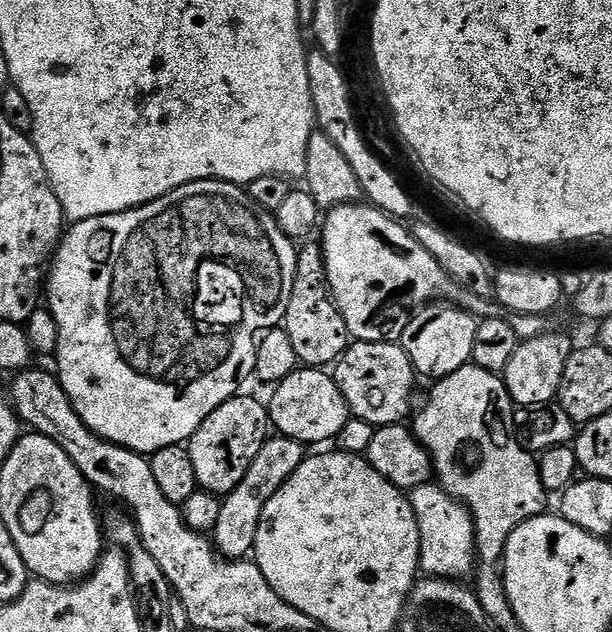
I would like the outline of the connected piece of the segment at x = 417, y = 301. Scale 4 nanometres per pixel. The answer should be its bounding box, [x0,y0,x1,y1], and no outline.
[321,203,457,342]

